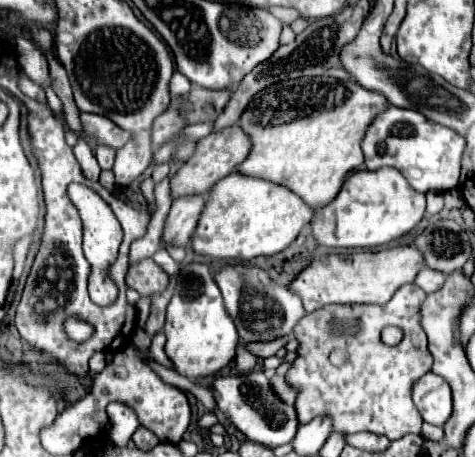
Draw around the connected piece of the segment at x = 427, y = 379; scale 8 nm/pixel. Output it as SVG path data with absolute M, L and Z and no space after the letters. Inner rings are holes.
M434 372L424 374L412 390L416 408L420 410L424 422L434 426L444 426L452 414L452 394L444 378Z

